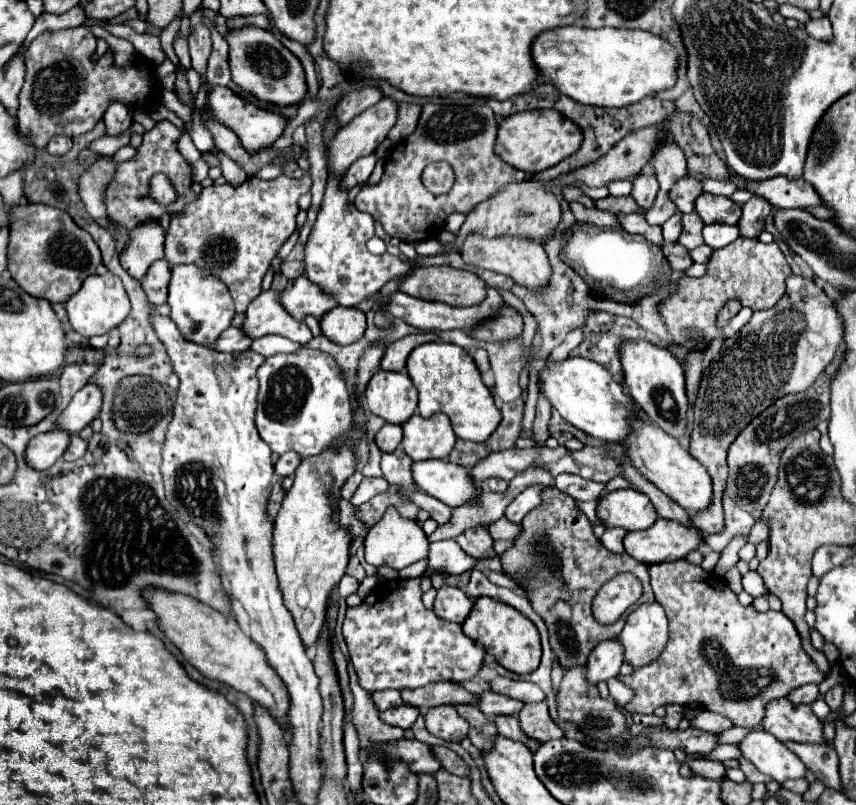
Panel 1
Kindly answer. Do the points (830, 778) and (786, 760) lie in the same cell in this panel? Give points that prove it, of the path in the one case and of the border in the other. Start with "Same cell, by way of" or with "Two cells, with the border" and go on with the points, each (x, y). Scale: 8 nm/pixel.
Two cells, with the border (785, 743), (785, 746), (787, 746), (787, 748), (789, 748), (791, 752), (794, 752), (797, 756), (799, 756), (799, 758), (807, 765), (808, 769)

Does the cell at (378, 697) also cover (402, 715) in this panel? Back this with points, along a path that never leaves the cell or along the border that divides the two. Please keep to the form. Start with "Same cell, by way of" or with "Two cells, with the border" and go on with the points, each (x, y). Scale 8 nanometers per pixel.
Two cells, with the border (380, 711), (385, 711), (389, 708), (400, 706), (405, 702)

